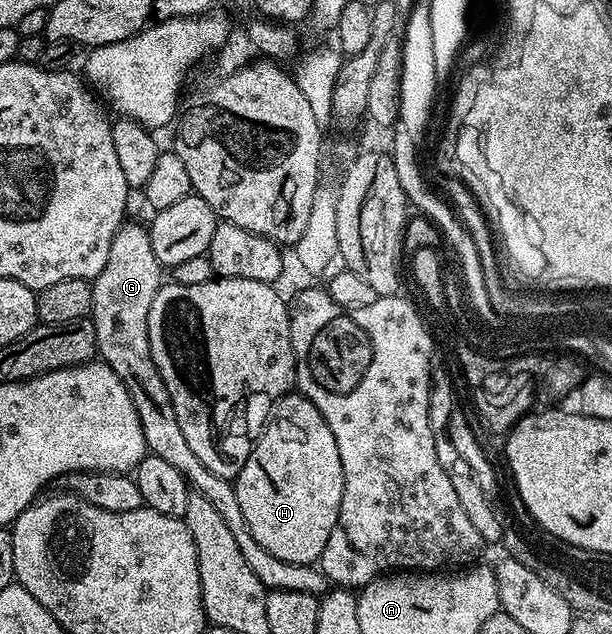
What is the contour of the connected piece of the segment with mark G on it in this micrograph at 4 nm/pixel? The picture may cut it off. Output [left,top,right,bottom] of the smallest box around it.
[91,222,327,597]

